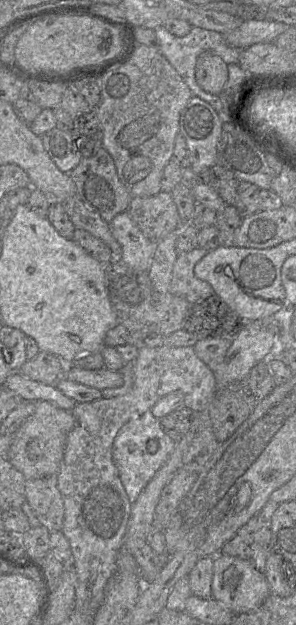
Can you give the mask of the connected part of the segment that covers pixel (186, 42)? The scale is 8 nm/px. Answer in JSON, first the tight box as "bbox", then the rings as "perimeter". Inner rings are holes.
{"bbox":[154,26,242,115],"perimeter":[[[158,26],[154,28],[154,33],[159,42],[160,52],[173,66],[173,68],[178,72],[185,84],[191,90],[193,96],[196,96],[202,99],[203,101],[209,103],[218,113],[221,113],[223,115],[223,103],[221,98],[217,95],[213,95],[204,91],[196,82],[196,60],[202,52],[210,52],[221,57],[224,60],[224,62],[226,62],[226,64],[238,64],[240,51],[242,49],[237,49],[229,45],[226,42],[224,35],[213,30],[207,30],[199,27],[192,27],[190,32],[183,37],[173,35],[164,26]]]}

